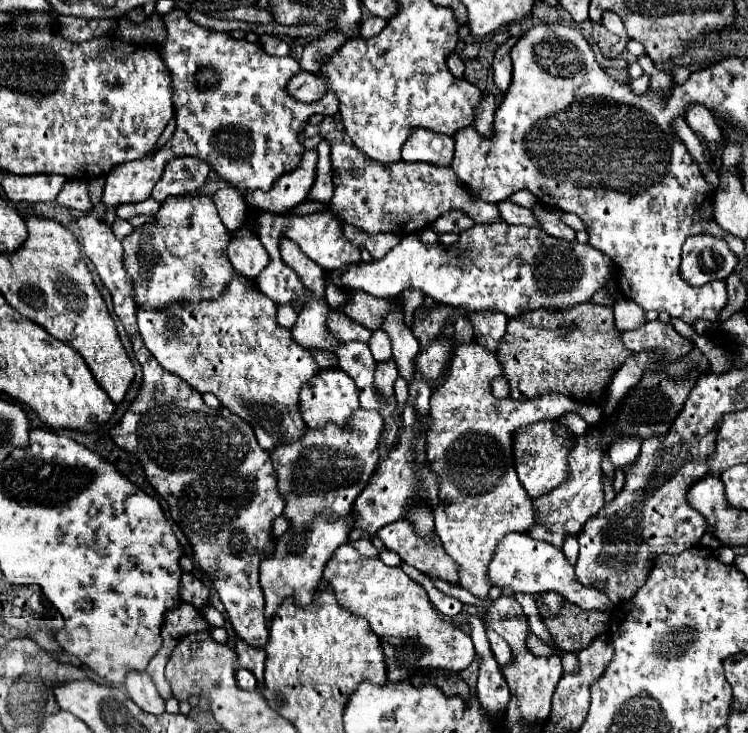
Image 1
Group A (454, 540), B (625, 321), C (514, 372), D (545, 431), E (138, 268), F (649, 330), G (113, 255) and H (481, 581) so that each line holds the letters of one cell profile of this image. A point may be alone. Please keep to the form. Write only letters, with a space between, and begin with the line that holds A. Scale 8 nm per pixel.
A H
B
C
D
E
F
G

